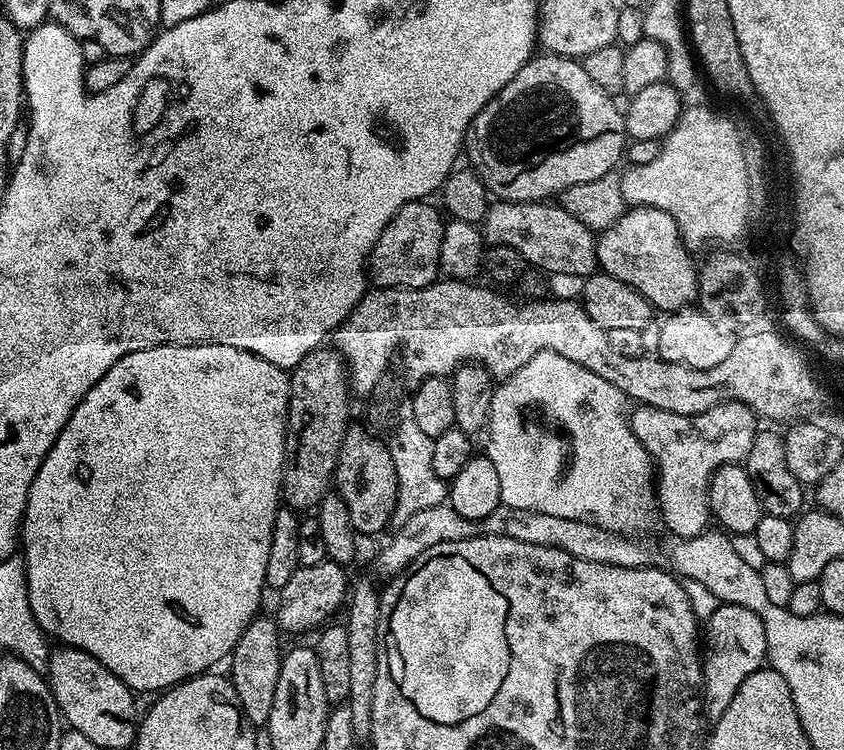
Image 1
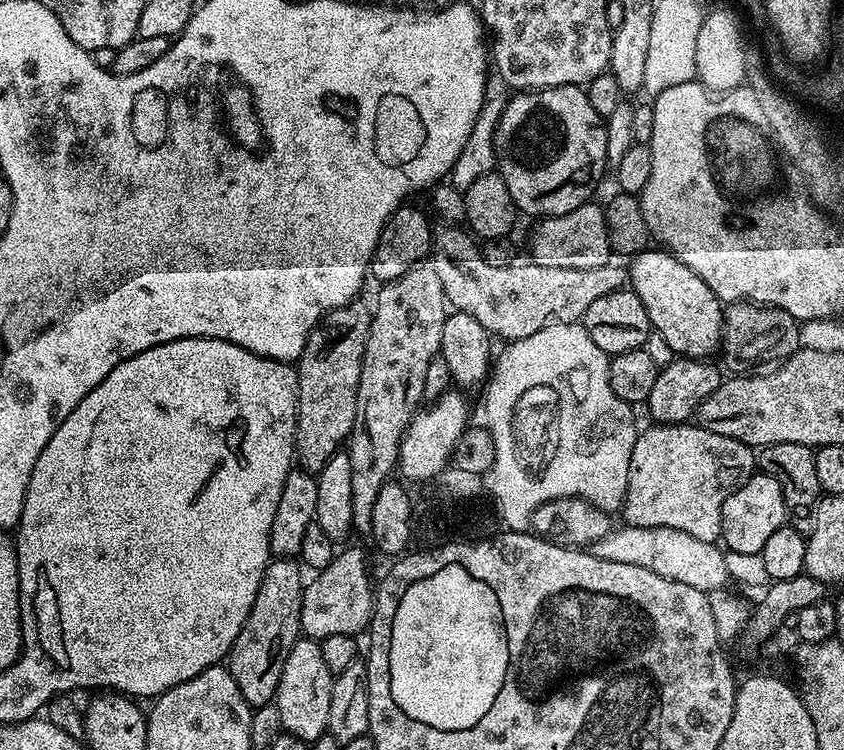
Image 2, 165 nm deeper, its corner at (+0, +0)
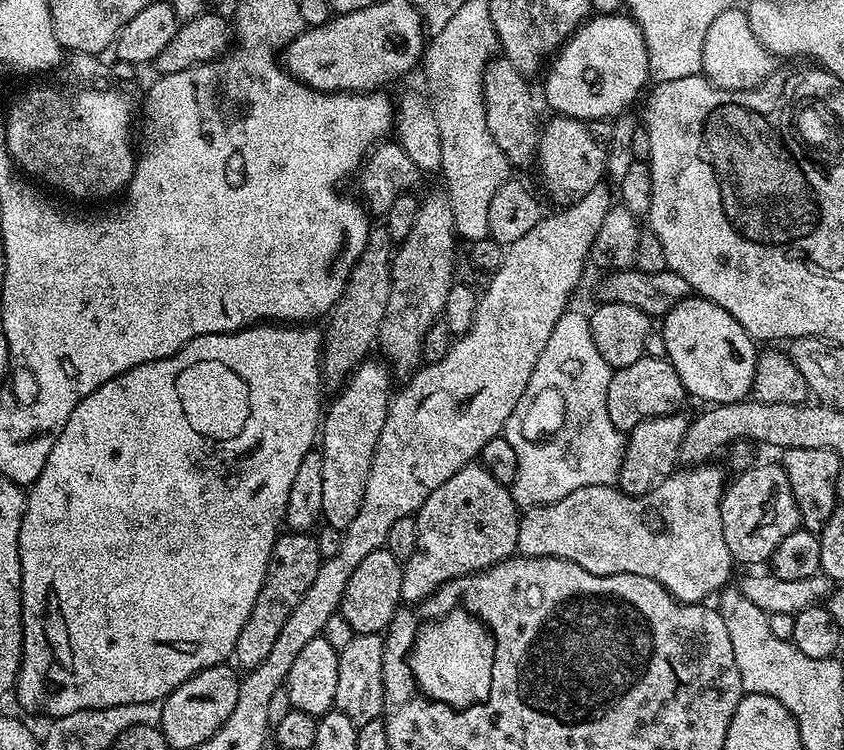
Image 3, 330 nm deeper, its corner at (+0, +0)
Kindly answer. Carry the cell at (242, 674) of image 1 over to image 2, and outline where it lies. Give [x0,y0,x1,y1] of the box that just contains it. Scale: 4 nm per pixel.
[228,559,306,708]

